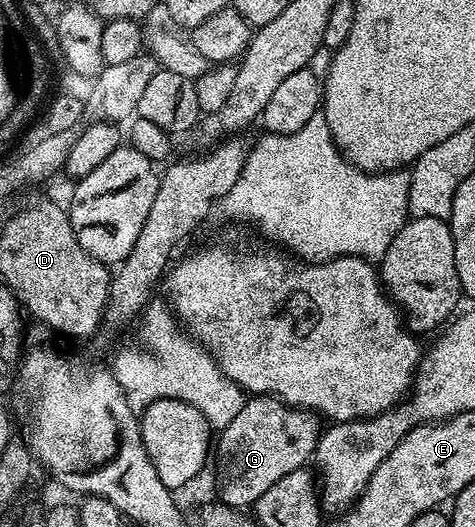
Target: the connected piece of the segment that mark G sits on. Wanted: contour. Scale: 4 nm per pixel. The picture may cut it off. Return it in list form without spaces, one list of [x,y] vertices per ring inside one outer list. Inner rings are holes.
[[[252,395],[250,399],[244,403],[241,414],[237,414],[237,418],[233,418],[233,422],[229,422],[229,426],[225,426],[217,436],[217,452],[219,448],[219,496],[218,499],[222,503],[227,504],[230,508],[247,510],[254,505],[257,498],[261,498],[261,494],[265,494],[265,490],[269,490],[269,486],[273,486],[273,482],[281,482],[281,478],[285,478],[285,474],[293,474],[293,470],[304,467],[315,455],[315,445],[319,443],[321,435],[320,417],[316,413],[305,408],[293,408],[290,404],[283,403],[282,400],[274,396],[257,396]]]

